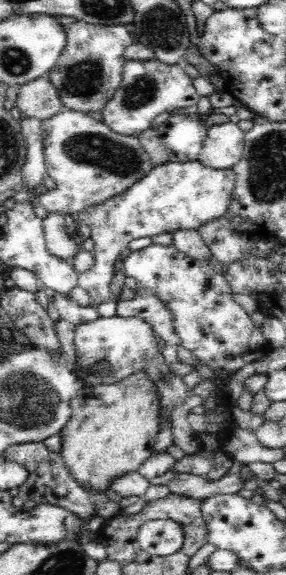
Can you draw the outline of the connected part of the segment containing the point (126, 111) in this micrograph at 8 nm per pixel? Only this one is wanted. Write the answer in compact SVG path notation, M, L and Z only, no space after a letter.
M127 59L122 79L122 85L115 92L115 96L101 110L102 121L119 134L138 137L151 127L152 120L159 114L189 108L197 105L200 100L200 95L193 86L193 79L184 72L183 63L169 65L156 59Z

